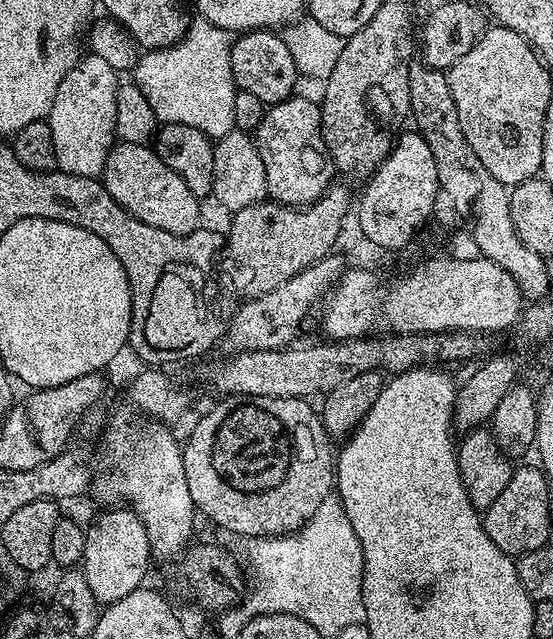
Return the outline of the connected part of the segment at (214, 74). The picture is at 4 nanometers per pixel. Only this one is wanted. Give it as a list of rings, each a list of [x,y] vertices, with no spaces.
[[[195,16],[193,20],[186,26],[186,34],[176,42],[175,45],[169,45],[163,49],[147,49],[137,58],[132,68],[132,81],[138,85],[140,91],[143,92],[145,99],[148,101],[148,107],[151,109],[153,116],[159,122],[171,125],[172,123],[184,123],[184,127],[196,127],[196,131],[204,131],[204,135],[208,135],[211,139],[217,139],[228,135],[234,130],[234,120],[232,119],[232,99],[236,92],[234,76],[232,75],[232,47],[234,46],[234,37],[231,30],[221,29],[216,23],[210,23],[208,19]]]

